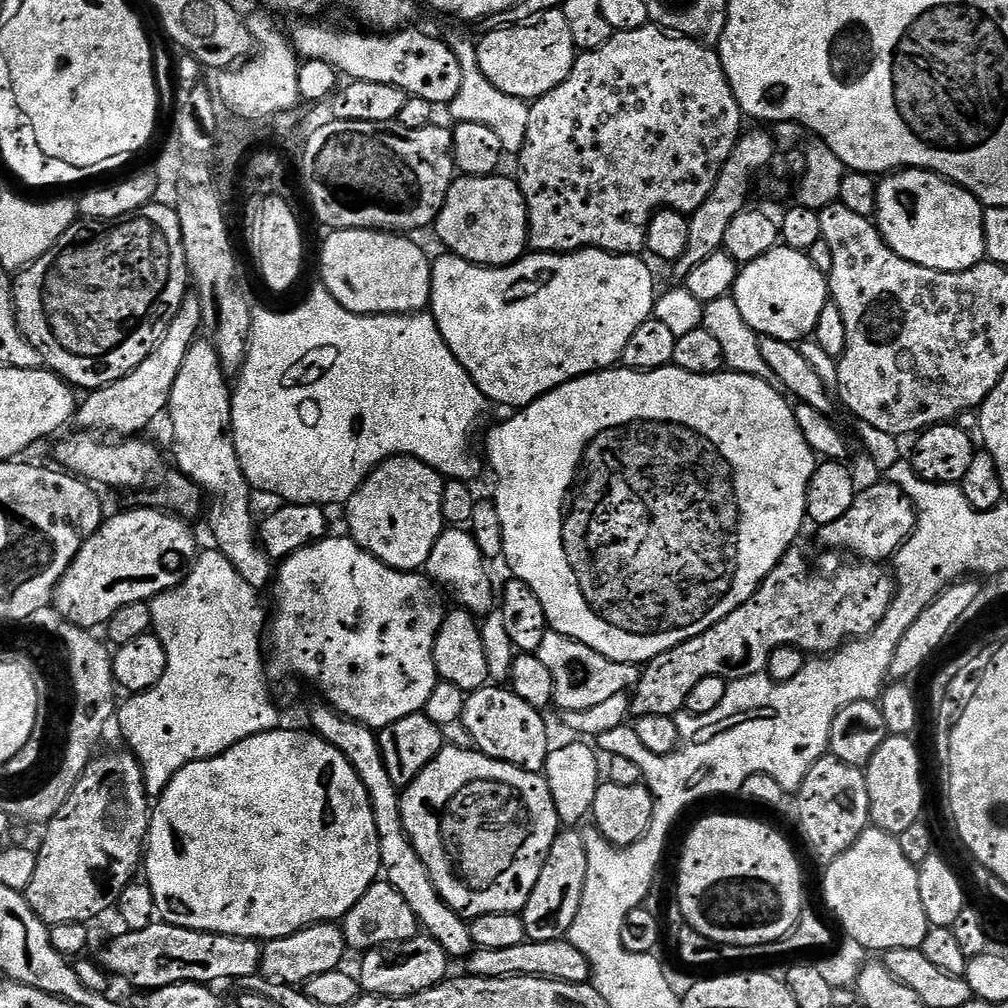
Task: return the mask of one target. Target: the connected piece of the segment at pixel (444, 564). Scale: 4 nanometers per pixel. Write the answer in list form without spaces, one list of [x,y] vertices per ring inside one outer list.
[[[460,526],[447,527],[434,544],[430,558],[425,564],[427,575],[446,592],[452,594],[457,607],[471,612],[477,618],[484,618],[495,609],[494,588],[488,574],[488,562],[478,550],[471,531]]]

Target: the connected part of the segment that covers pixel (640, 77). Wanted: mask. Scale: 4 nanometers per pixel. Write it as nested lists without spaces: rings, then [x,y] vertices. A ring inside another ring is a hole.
[[[645,26],[642,28],[635,28],[634,30],[626,30],[625,32],[613,31],[612,37],[602,46],[598,46],[589,52],[580,52],[579,55],[577,55],[576,64],[572,67],[570,74],[566,78],[566,82],[562,82],[562,86],[550,90],[550,94],[541,96],[540,99],[535,101],[530,107],[530,126],[526,130],[526,142],[524,143],[523,150],[518,153],[520,161],[518,183],[522,190],[522,194],[524,195],[526,206],[528,207],[529,249],[531,249],[532,252],[576,252],[579,248],[601,248],[607,252],[622,252],[625,254],[640,254],[644,252],[648,242],[648,227],[656,212],[659,212],[661,208],[672,208],[676,212],[691,214],[698,210],[698,206],[702,206],[702,202],[706,202],[706,198],[710,198],[710,190],[714,190],[722,166],[730,158],[730,154],[734,150],[736,143],[740,141],[742,135],[740,120],[742,121],[740,107],[734,98],[734,90],[730,86],[730,82],[722,70],[720,53],[715,47],[705,46],[698,40],[688,39],[687,36],[669,34],[665,29],[659,26]]]

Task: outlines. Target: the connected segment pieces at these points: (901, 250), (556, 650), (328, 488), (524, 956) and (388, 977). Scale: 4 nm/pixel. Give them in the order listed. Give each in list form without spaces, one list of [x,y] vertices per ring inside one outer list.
[[[923,168],[897,170],[876,185],[874,223],[890,250],[939,272],[970,270],[985,259],[984,210],[974,194]]]
[[[548,630],[542,638],[536,653],[539,660],[550,669],[554,676],[555,684],[555,705],[561,711],[581,711],[592,708],[605,700],[625,692],[640,680],[641,667],[624,663],[616,663],[606,658],[597,651],[592,650],[584,643],[576,640],[569,640],[564,635]]]
[[[320,286],[318,290],[305,302],[301,308],[296,308],[293,312],[267,312],[264,308],[257,307],[252,313],[252,337],[248,343],[248,357],[244,360],[238,375],[234,380],[234,387],[231,389],[232,395],[232,441],[236,447],[238,454],[238,462],[242,466],[242,470],[246,474],[249,486],[257,493],[269,492],[272,496],[281,496],[281,501],[289,504],[318,504],[321,506],[329,506],[328,504],[343,505],[359,488],[366,477],[373,472],[383,460],[389,460],[392,456],[413,456],[422,462],[426,462],[426,466],[433,468],[435,472],[439,472],[441,476],[449,480],[462,480],[465,482],[475,481],[475,476],[480,472],[480,460],[472,453],[472,431],[476,428],[476,423],[484,416],[484,407],[486,401],[482,390],[478,390],[478,386],[474,386],[474,378],[470,378],[470,374],[462,366],[462,362],[458,362],[458,358],[454,358],[454,354],[450,350],[450,346],[446,346],[446,338],[442,338],[442,330],[438,330],[438,322],[432,317],[431,311],[414,312],[406,316],[360,316],[357,312],[351,312],[341,306],[332,295],[329,294],[327,288]]]
[[[566,938],[554,942],[534,942],[528,940],[518,946],[509,946],[507,950],[490,950],[476,948],[472,955],[467,957],[467,975],[481,976],[482,978],[506,978],[507,976],[543,976],[545,980],[561,980],[571,984],[589,983],[593,973],[588,956],[578,950]]]
[[[427,934],[416,936],[405,943],[388,945],[386,948],[374,948],[362,957],[358,979],[364,992],[379,996],[402,997],[420,993],[430,986],[440,984],[449,975],[450,957],[442,946]]]

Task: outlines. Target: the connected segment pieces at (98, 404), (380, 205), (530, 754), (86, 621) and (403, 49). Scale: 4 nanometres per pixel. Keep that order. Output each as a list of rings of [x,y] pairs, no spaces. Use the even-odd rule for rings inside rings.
[[[195,294],[185,296],[174,322],[170,322],[170,330],[162,338],[162,342],[130,374],[123,376],[118,382],[108,384],[105,388],[93,388],[88,396],[79,401],[74,417],[77,427],[83,431],[116,434],[118,438],[132,438],[139,435],[158,416],[165,415],[170,402],[174,382],[177,381],[178,372],[182,369],[182,362],[186,359],[193,343],[201,335],[204,328],[204,315],[200,305],[200,297]]]
[[[329,119],[328,124],[316,128],[308,136],[304,144],[304,161],[300,168],[304,171],[304,188],[308,191],[308,200],[316,211],[316,216],[332,230],[342,228],[371,228],[378,232],[390,232],[393,234],[416,234],[419,228],[431,229],[436,223],[436,216],[442,210],[446,202],[446,194],[450,190],[453,180],[458,175],[458,165],[454,155],[454,132],[451,127],[439,128],[436,122],[426,125],[424,128],[407,128],[398,122],[342,122]]]
[[[485,686],[465,699],[462,728],[468,731],[471,743],[485,756],[513,764],[526,772],[543,773],[549,753],[545,717],[541,709],[530,706],[530,702],[522,702],[522,698],[507,687]]]
[[[147,506],[148,508],[132,508],[129,512],[120,512],[117,516],[109,515],[101,524],[90,539],[78,550],[78,554],[74,558],[74,562],[66,570],[66,574],[58,582],[56,587],[56,595],[54,597],[54,608],[60,611],[59,619],[68,621],[74,626],[82,627],[89,630],[96,630],[100,624],[107,625],[110,618],[114,618],[114,614],[118,614],[118,610],[122,610],[122,606],[134,606],[134,602],[142,602],[143,604],[151,602],[156,596],[162,595],[163,592],[168,592],[172,588],[177,588],[183,580],[188,577],[188,572],[196,562],[198,555],[198,547],[196,548],[196,536],[192,533],[193,525],[189,521],[167,511],[161,510],[155,506]]]
[[[296,22],[290,28],[290,39],[297,57],[305,61],[321,59],[336,68],[348,80],[382,82],[401,88],[409,96],[426,98],[433,106],[451,105],[454,94],[462,87],[462,66],[451,43],[443,44],[432,36],[417,30],[401,30],[387,34],[373,34],[368,30],[351,32],[348,28],[331,28],[320,22]]]

